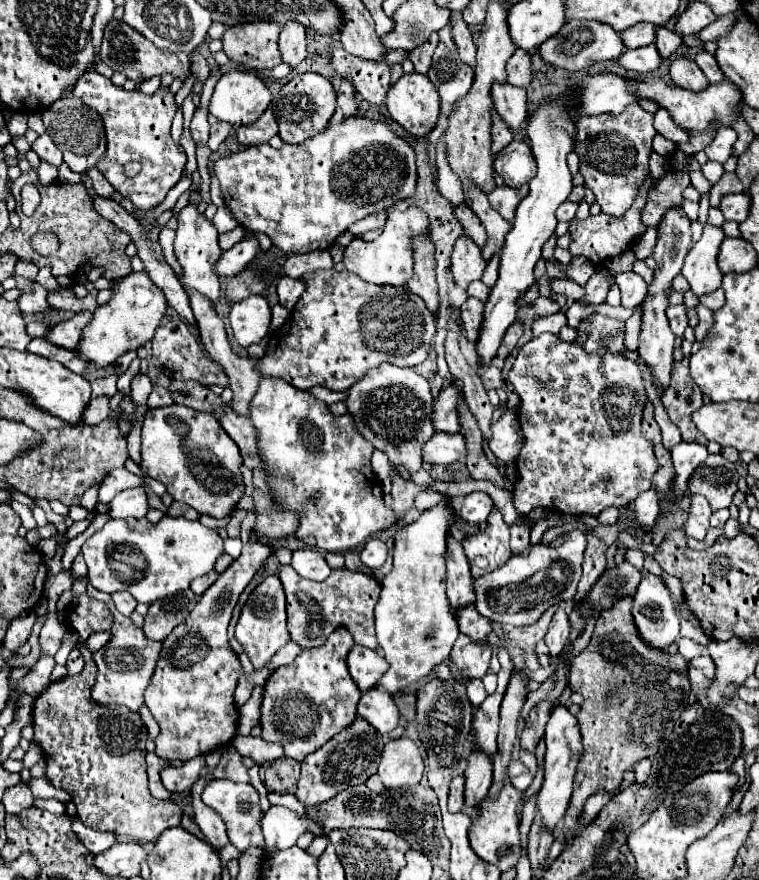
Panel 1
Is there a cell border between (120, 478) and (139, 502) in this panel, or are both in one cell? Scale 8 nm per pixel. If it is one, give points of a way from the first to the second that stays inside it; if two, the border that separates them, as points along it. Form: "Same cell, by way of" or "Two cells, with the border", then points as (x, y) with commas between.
Two cells, with the border (109, 505), (125, 489), (144, 485)

